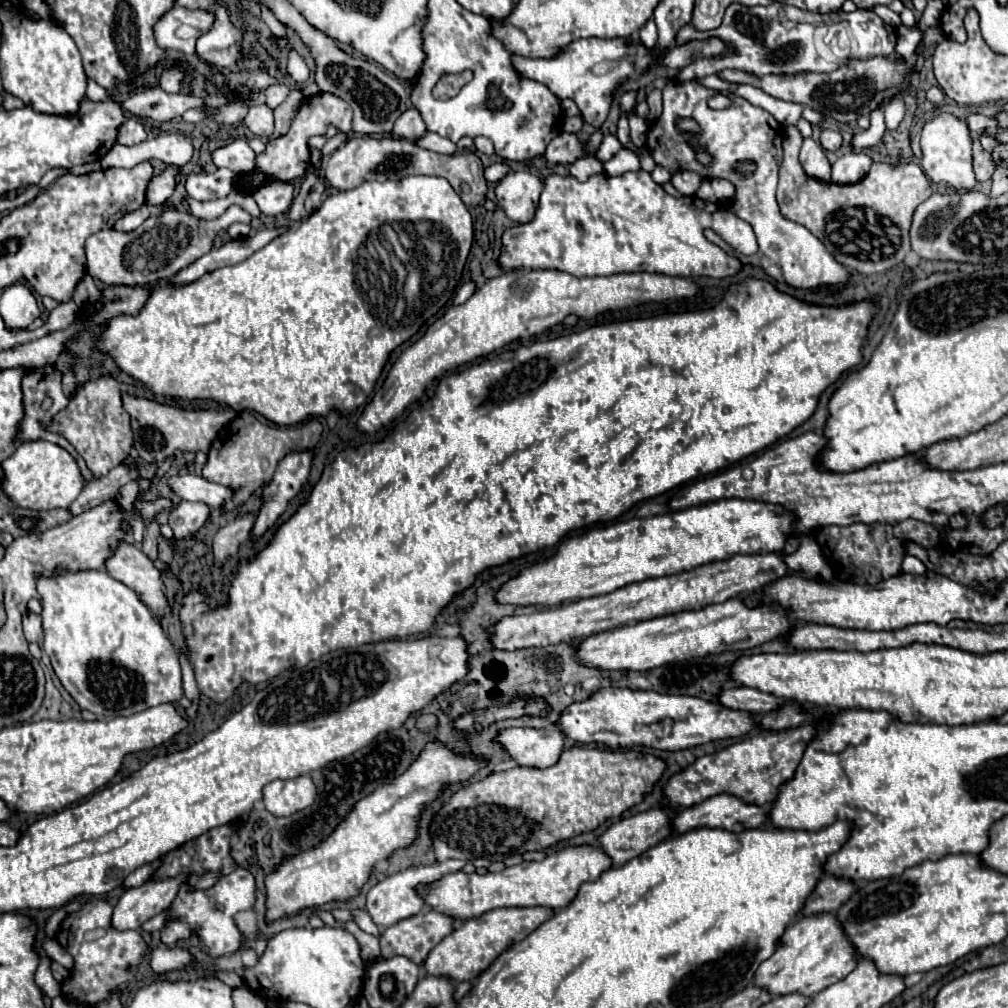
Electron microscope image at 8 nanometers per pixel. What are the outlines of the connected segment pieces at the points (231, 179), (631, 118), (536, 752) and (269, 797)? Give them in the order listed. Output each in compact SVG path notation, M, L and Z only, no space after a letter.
M218 168L214 174L186 174L188 194L196 200L216 200L224 198L234 190L238 174L226 168Z
M634 110L628 112L628 122L630 122L630 134L632 134L632 140L634 140L634 144L640 148L640 146L646 142L646 132L648 132L646 122L644 122L644 118L640 118Z
M508 728L498 734L498 742L504 744L504 748L510 752L514 762L522 766L534 766L534 768L554 766L560 760L560 754L566 750L566 736L560 730L544 732L536 728Z
M298 776L292 780L274 780L266 784L264 806L274 816L290 816L314 804L318 790L310 776Z

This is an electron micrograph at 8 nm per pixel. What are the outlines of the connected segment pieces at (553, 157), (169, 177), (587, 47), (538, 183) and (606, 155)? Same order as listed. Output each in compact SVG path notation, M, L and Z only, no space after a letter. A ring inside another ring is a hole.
M562 132L562 134L558 134L558 138L554 138L548 144L548 148L544 152L544 160L552 162L552 164L572 164L582 154L584 154L584 146L580 146L576 134Z
M168 164L166 170L158 176L154 176L148 184L148 192L146 192L146 202L156 206L156 204L164 204L170 194L174 192L174 186L176 186L176 176L182 174L182 170L174 164Z
M586 38L586 40L576 40L564 46L556 56L552 58L528 58L528 56L510 56L514 70L528 80L536 80L540 84L546 84L550 92L554 92L558 98L570 98L576 100L584 122L592 126L602 126L602 122L608 116L610 104L612 104L612 94L618 90L618 86L630 78L642 76L648 68L652 68L654 56L636 40L626 38L614 38L614 40L602 40L602 38ZM600 62L612 62L612 68L606 74L594 74L594 66Z
M528 172L506 174L496 186L496 200L504 208L506 216L518 224L532 222L538 208L544 182Z
M604 136L604 142L602 142L600 150L598 150L598 160L602 160L602 162L610 160L618 150L620 150L618 138L616 136Z

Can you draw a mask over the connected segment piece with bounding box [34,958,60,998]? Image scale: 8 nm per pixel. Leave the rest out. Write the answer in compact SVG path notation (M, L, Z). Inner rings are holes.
M44 958L36 970L36 986L48 996L48 998L56 998L60 996L60 984L56 982L56 978L50 972L50 958Z

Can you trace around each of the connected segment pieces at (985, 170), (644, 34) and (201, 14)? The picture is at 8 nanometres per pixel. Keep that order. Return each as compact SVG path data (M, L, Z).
M978 138L972 139L972 151L973 151L973 168L976 172L976 178L980 182L986 182L990 180L992 172L994 172L994 160L992 160L992 154L986 152L981 146Z
M648 20L648 22L640 28L640 42L642 42L650 52L654 52L656 42L658 42L658 30L656 30L656 22L654 22L654 20Z
M174 6L154 26L158 46L194 56L196 40L212 28L214 20L216 16L212 10L188 10Z

